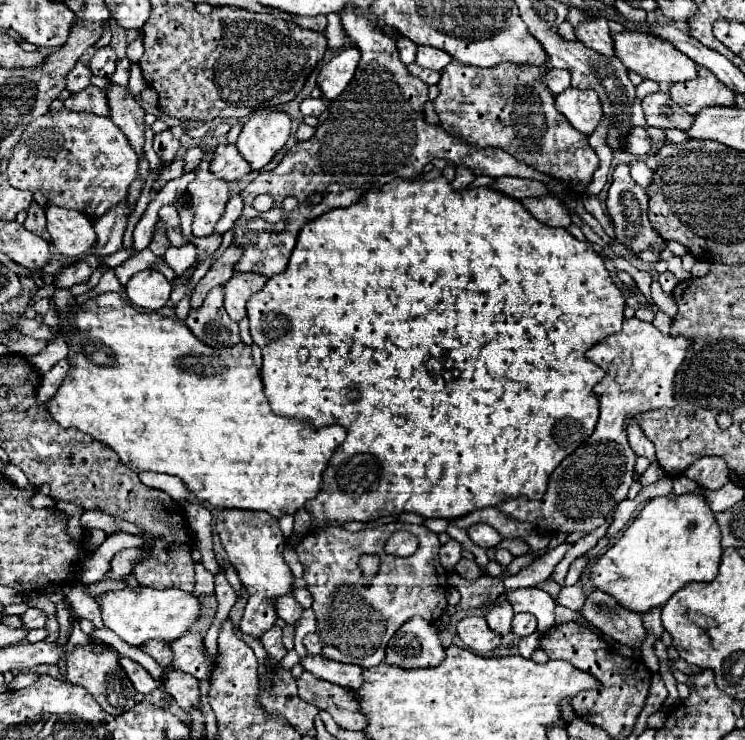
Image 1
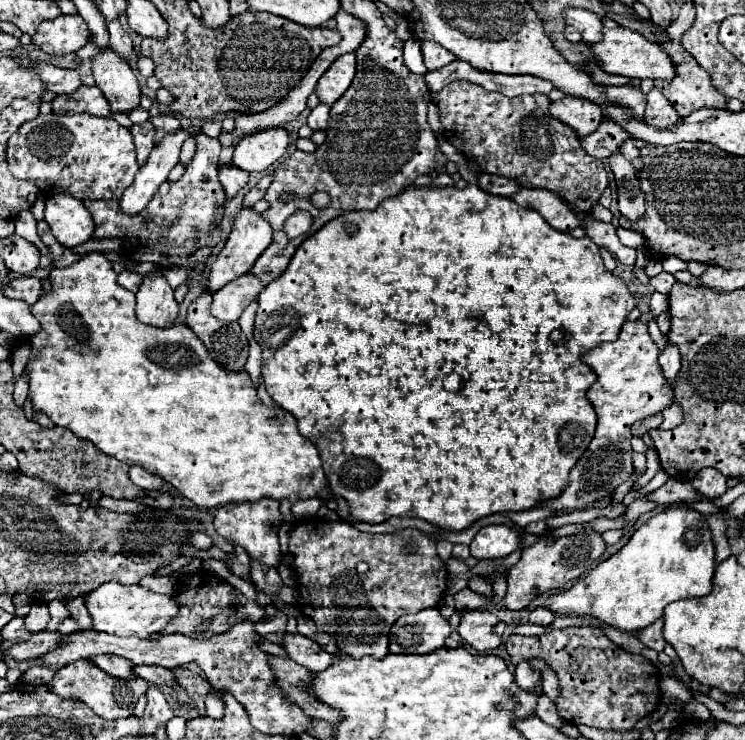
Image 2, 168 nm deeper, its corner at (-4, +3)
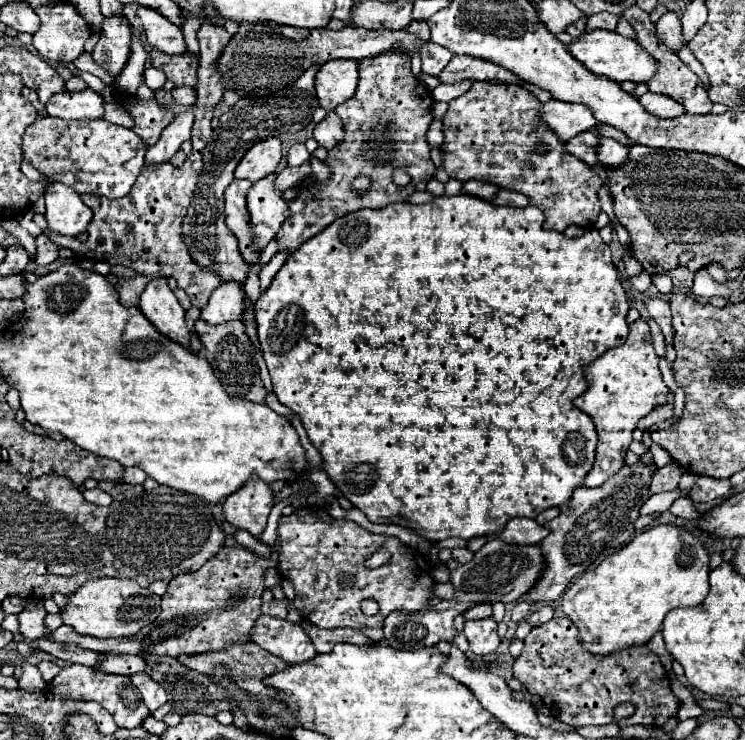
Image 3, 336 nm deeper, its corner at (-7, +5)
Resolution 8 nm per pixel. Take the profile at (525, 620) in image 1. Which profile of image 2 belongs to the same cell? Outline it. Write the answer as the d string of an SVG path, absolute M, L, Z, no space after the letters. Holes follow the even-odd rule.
M537 607L537 609L533 609L531 613L529 613L529 619L531 619L531 623L535 623L535 625L549 625L551 621L553 621L553 613L547 609L547 607Z

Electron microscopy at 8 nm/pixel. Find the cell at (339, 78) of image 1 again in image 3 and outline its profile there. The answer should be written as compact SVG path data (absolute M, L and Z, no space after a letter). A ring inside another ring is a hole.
M328 61L328 65L322 65L316 75L316 97L322 109L334 111L336 105L344 103L348 97L354 95L358 85L358 61Z

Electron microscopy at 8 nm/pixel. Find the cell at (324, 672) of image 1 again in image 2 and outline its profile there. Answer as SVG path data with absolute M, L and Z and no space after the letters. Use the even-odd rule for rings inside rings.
M285 631L281 645L283 645L285 653L289 655L289 659L307 667L313 673L325 671L329 667L329 663L333 663L333 657L337 657L337 655L329 655L315 641L307 639L299 633L287 633Z

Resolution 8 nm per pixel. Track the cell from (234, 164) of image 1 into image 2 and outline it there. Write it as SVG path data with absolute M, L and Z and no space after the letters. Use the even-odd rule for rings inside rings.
M229 165L229 167L219 169L219 181L223 185L223 191L225 191L227 199L233 199L249 183L249 173Z

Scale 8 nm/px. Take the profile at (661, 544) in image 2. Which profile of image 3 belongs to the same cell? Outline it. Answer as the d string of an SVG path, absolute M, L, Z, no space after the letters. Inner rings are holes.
M672 523L652 525L644 533L636 535L626 547L608 555L594 571L578 577L576 583L564 591L560 607L580 629L580 639L590 653L608 655L624 647L646 645L648 639L662 627L662 619L670 609L696 607L704 601L710 591L708 563L710 555L698 531L688 531L686 527L678 527Z

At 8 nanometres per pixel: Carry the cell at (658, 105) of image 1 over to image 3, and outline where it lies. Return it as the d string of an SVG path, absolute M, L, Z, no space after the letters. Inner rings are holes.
M644 93L640 97L640 103L644 105L644 109L660 119L674 119L674 117L680 117L684 113L684 107L680 103L676 103L674 99L670 97L664 97L664 95L656 95L656 93Z

